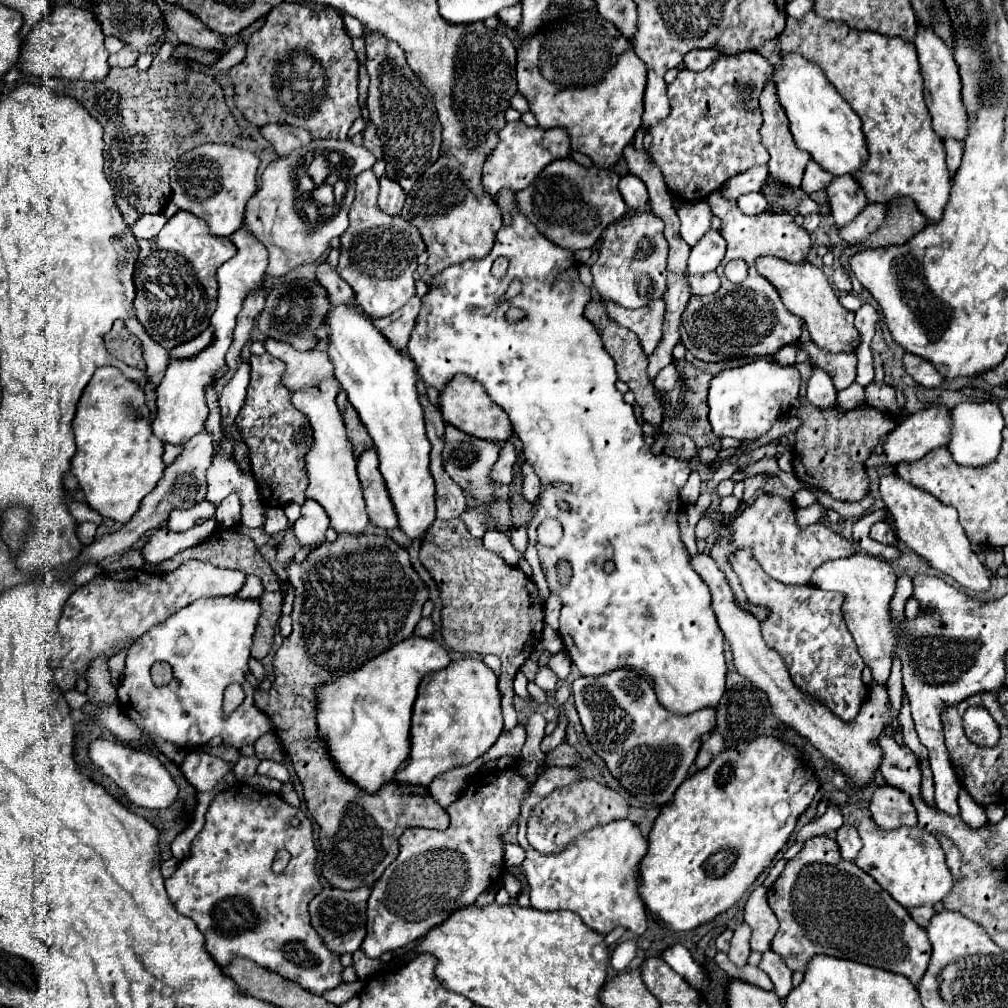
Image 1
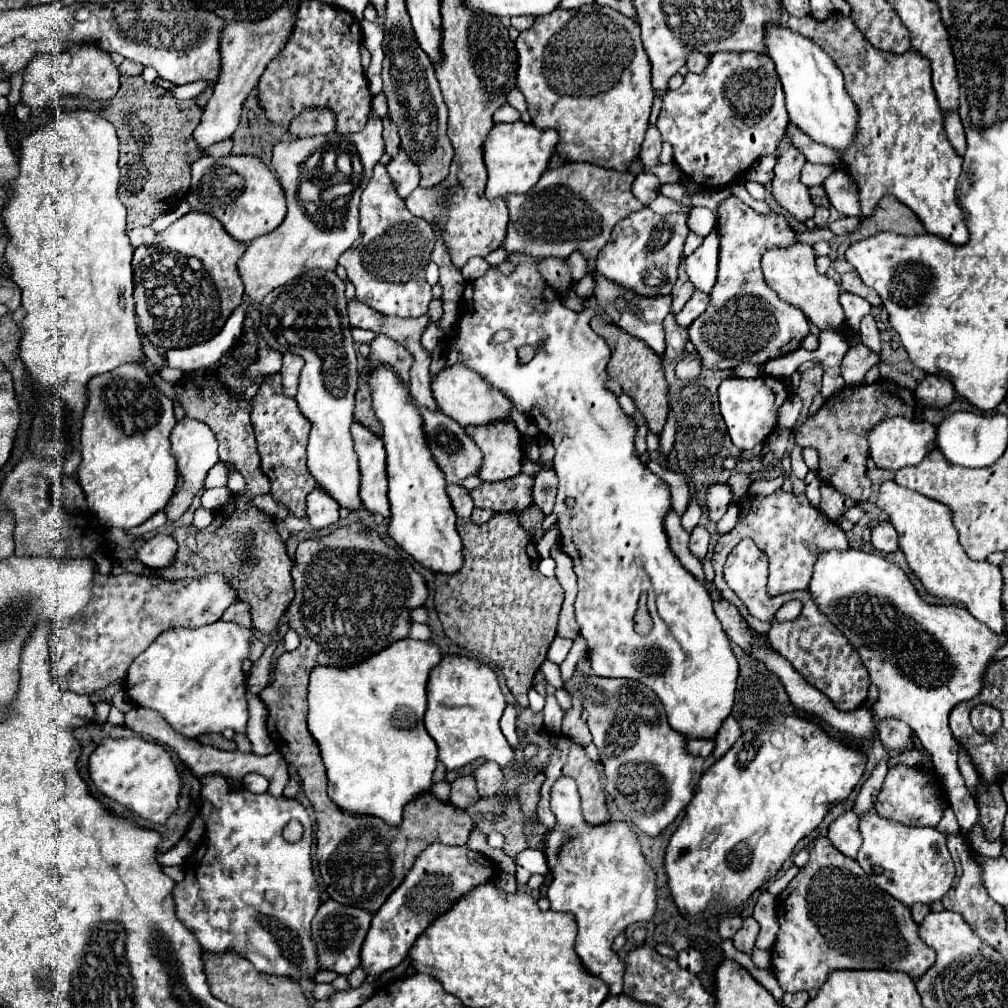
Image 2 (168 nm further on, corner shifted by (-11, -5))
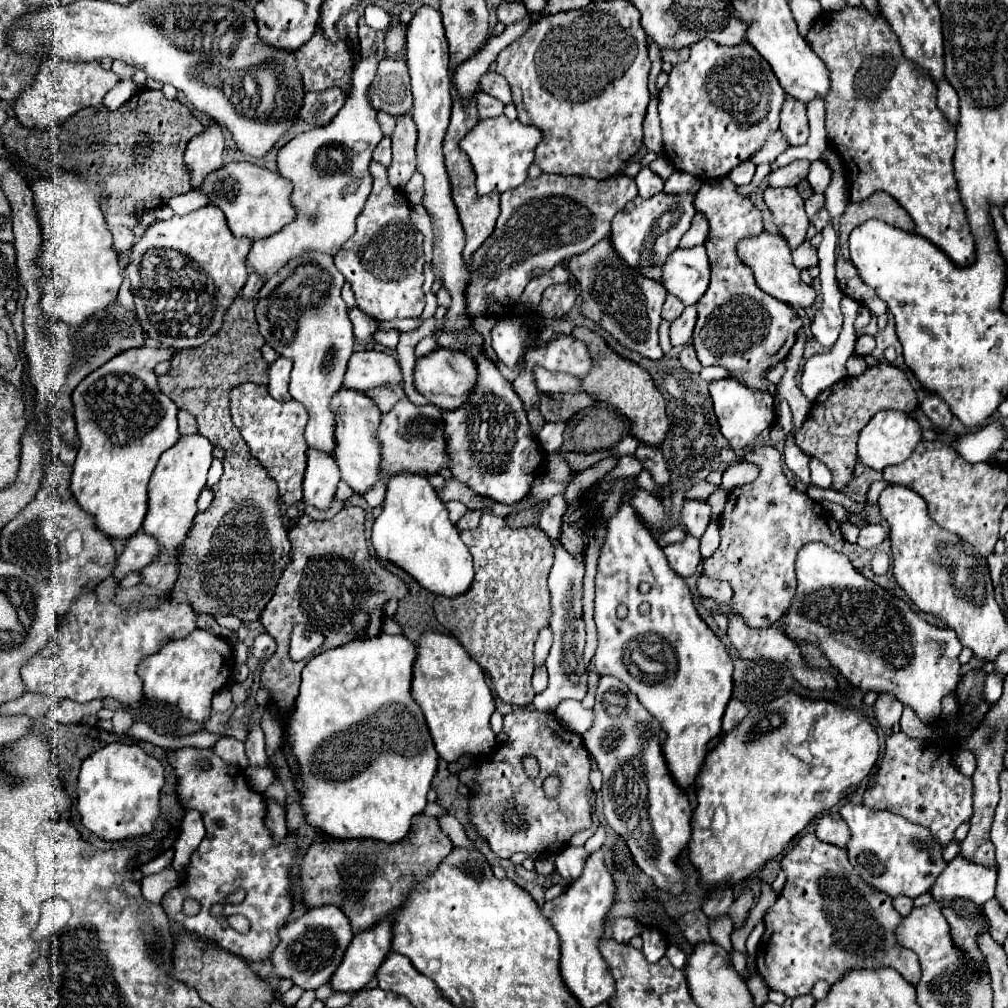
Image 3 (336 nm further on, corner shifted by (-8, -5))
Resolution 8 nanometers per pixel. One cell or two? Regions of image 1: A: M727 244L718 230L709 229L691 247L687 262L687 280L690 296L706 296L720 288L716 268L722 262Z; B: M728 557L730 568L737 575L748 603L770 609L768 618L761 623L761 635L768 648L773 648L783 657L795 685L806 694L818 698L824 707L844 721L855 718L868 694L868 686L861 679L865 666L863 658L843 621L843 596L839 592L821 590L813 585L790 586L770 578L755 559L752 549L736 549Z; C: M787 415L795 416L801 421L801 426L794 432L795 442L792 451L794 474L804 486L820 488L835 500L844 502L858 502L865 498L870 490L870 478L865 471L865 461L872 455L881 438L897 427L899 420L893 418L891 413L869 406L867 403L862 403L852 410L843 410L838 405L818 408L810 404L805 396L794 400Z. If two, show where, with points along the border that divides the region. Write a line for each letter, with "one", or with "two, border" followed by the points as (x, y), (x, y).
A: two, border (715, 271), (713, 270), (706, 274), (688, 274)
B: one
C: one

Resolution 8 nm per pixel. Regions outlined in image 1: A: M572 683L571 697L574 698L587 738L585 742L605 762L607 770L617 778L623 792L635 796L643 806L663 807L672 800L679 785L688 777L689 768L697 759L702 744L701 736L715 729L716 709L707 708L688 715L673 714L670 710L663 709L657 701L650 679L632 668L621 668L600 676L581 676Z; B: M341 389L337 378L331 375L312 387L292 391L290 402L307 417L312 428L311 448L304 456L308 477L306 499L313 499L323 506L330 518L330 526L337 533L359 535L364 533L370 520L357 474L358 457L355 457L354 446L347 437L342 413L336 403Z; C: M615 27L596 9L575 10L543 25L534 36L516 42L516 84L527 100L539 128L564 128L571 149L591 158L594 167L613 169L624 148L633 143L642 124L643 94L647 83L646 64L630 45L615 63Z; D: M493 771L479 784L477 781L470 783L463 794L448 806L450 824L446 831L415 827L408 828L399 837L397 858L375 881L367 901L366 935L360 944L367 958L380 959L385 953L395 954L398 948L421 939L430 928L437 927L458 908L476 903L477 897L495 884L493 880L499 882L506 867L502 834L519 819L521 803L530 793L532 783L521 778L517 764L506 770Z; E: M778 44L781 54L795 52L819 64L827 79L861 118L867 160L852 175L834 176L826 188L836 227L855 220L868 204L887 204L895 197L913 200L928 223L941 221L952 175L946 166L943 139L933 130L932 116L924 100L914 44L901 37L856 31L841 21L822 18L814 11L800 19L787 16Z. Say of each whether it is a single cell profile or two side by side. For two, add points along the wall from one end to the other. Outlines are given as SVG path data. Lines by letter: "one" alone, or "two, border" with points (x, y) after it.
A: one
B: one
C: one
D: one
E: two, border (852, 175), (859, 184), (868, 203)

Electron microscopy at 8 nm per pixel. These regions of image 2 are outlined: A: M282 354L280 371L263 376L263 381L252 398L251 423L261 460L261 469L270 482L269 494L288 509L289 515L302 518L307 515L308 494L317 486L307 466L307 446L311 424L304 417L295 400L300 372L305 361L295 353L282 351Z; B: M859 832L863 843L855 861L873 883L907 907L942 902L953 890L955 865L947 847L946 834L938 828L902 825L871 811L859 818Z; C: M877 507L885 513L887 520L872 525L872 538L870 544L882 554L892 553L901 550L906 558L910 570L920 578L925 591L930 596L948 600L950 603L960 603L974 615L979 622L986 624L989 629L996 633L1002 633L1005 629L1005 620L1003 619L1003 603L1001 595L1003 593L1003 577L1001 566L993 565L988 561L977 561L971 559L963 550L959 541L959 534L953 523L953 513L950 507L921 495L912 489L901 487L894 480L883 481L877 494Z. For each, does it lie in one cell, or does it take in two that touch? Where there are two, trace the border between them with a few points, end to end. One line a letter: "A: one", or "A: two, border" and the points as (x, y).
A: two, border (279, 372), (282, 392), (294, 398)
B: one
C: two, border (887, 519), (897, 533), (900, 549)

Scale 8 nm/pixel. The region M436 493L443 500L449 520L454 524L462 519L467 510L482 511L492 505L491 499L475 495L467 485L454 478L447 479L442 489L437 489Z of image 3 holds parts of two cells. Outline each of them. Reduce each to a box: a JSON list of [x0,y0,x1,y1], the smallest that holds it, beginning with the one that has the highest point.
[[436,478,492,511],[444,500,468,524]]

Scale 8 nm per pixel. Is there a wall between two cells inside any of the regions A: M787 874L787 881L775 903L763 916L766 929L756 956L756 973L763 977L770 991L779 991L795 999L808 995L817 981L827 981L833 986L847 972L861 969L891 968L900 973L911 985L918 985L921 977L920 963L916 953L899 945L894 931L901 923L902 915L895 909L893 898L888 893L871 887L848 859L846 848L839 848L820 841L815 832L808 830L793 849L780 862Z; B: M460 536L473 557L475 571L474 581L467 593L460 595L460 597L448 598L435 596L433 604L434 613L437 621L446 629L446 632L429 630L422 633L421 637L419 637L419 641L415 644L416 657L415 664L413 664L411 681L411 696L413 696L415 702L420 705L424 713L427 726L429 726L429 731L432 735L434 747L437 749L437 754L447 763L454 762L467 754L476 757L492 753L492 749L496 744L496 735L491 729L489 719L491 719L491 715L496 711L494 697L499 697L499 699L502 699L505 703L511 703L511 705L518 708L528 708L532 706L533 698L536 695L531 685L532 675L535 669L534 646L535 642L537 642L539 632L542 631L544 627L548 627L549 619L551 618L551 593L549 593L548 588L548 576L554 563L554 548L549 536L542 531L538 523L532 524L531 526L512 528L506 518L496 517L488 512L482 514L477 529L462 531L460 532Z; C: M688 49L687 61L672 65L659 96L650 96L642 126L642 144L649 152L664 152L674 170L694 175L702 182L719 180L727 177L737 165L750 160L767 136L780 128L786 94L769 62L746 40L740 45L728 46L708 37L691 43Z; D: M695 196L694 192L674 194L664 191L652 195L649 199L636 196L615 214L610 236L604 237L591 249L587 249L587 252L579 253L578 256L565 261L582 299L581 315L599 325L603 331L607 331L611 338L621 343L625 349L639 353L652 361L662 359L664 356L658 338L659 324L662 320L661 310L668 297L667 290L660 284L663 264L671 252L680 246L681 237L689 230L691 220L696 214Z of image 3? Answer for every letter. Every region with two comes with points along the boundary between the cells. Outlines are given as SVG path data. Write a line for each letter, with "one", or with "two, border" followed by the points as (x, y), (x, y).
A: one
B: two, border (446, 632), (454, 636), (480, 666), (495, 696)
C: two, border (658, 97), (657, 114), (661, 127), (661, 140), (664, 151)
D: two, border (610, 236), (611, 246), (628, 264), (645, 276), (659, 281)

